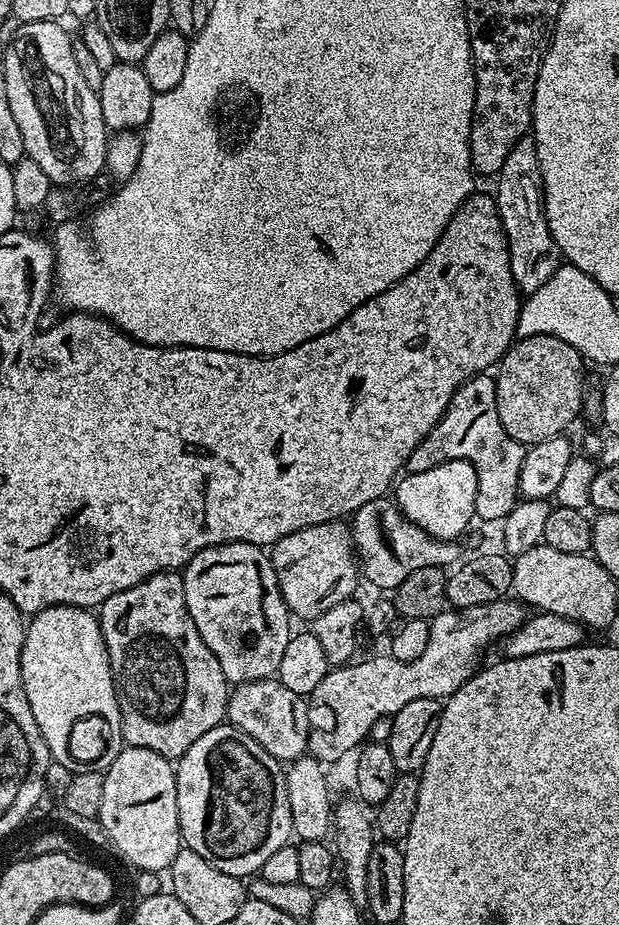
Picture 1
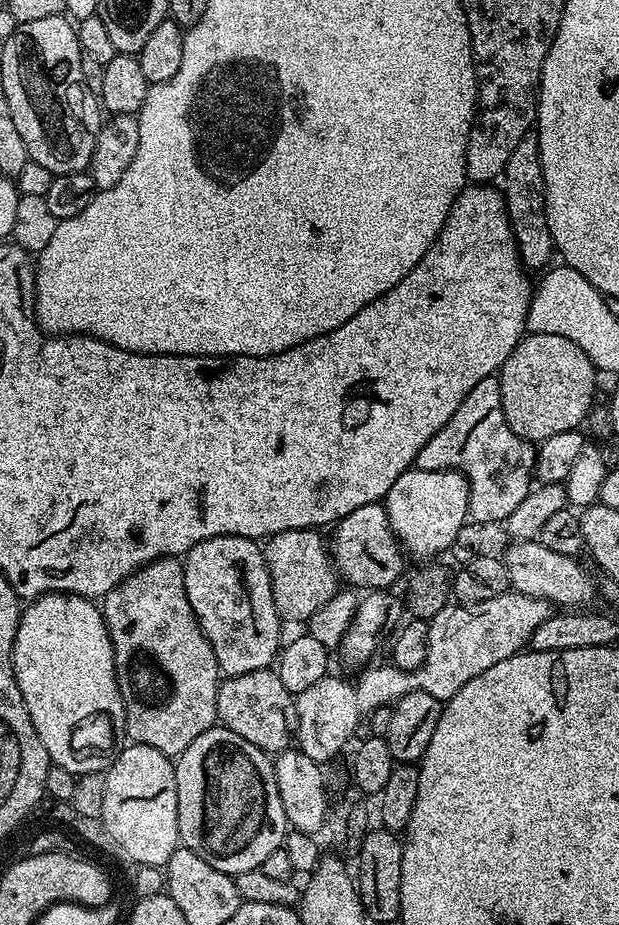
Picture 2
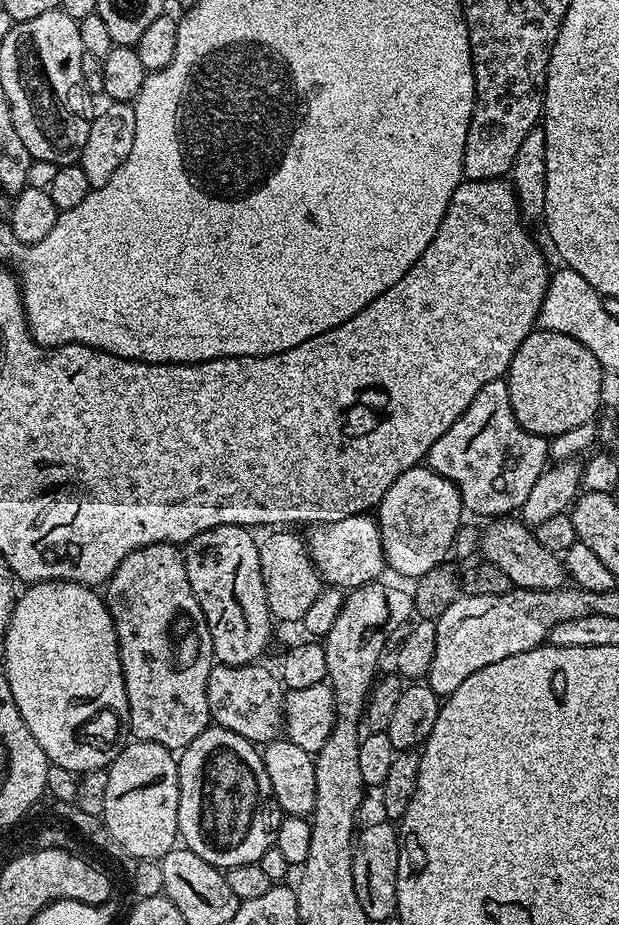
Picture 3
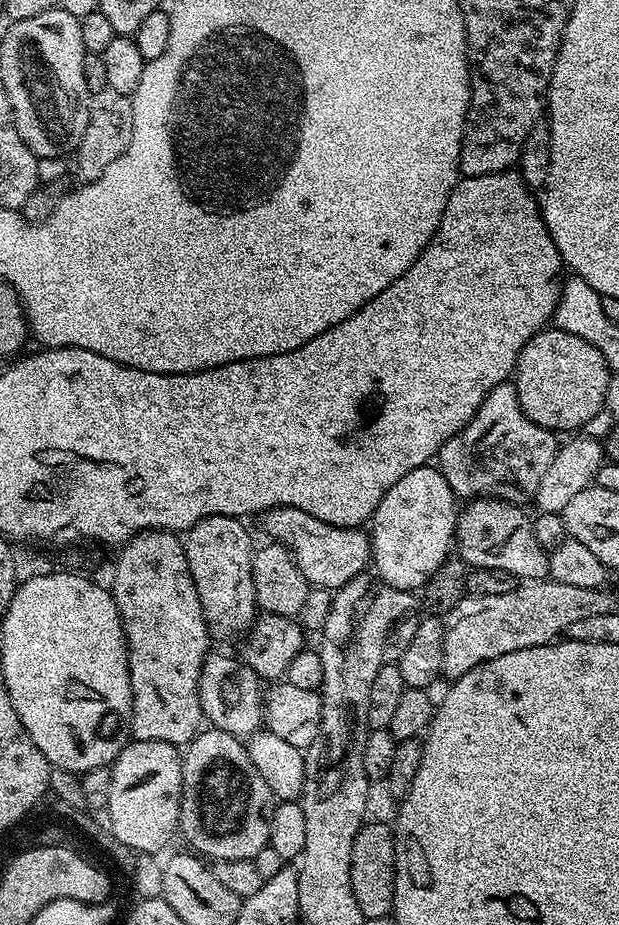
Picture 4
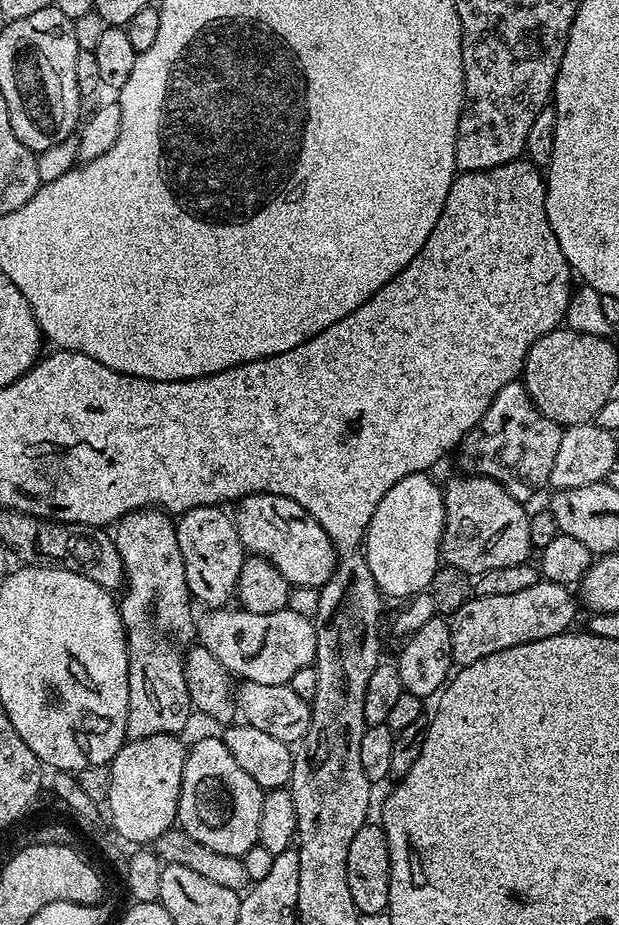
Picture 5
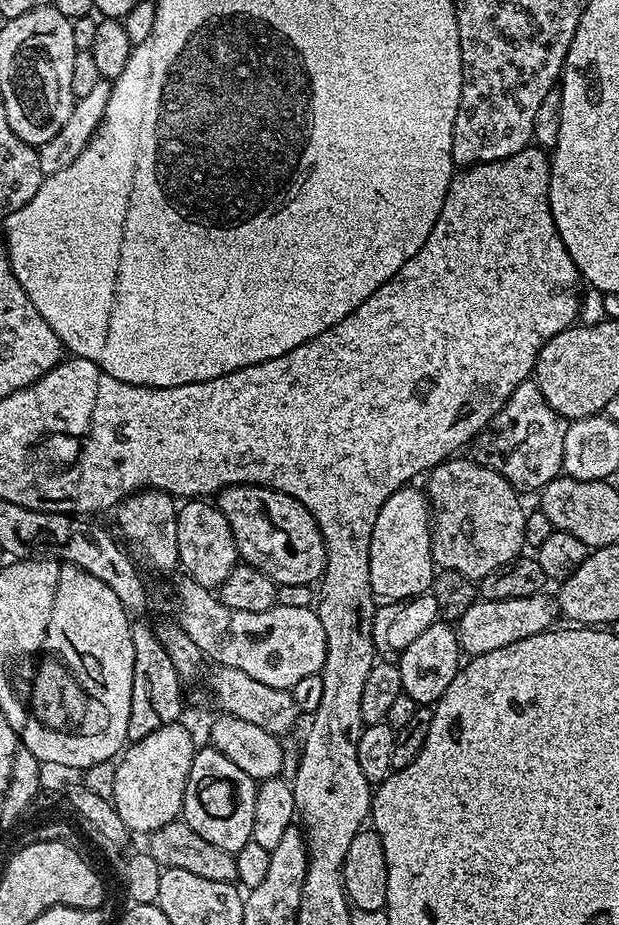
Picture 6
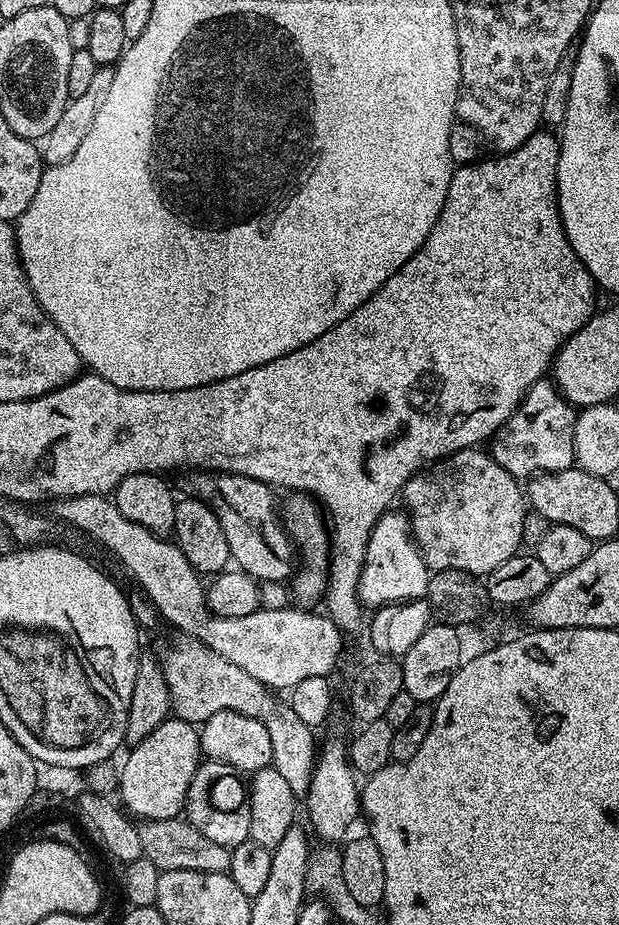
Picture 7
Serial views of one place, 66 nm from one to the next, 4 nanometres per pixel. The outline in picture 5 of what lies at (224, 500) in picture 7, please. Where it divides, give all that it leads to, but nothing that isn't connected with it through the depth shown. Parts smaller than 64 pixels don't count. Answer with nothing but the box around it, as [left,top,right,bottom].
[234,492,336,589]

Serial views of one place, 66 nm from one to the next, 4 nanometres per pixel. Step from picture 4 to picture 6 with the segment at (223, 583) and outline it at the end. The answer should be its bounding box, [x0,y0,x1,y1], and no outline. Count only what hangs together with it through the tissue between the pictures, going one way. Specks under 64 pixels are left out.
[176,498,238,590]

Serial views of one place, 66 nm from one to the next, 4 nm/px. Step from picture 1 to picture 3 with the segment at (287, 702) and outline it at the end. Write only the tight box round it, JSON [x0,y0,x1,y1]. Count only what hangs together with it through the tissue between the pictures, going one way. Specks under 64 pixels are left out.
[206,662,285,746]

